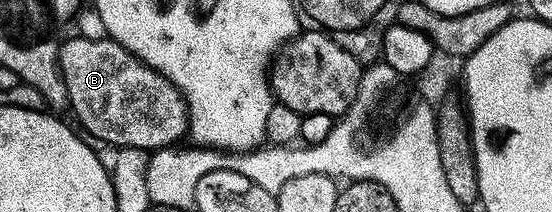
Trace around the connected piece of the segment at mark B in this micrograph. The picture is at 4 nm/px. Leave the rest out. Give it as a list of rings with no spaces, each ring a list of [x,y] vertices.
[[[79,34],[58,44],[58,61],[68,86],[72,112],[98,140],[119,148],[169,149],[190,127],[190,110],[182,91],[164,74],[149,68],[109,38],[92,41]]]

